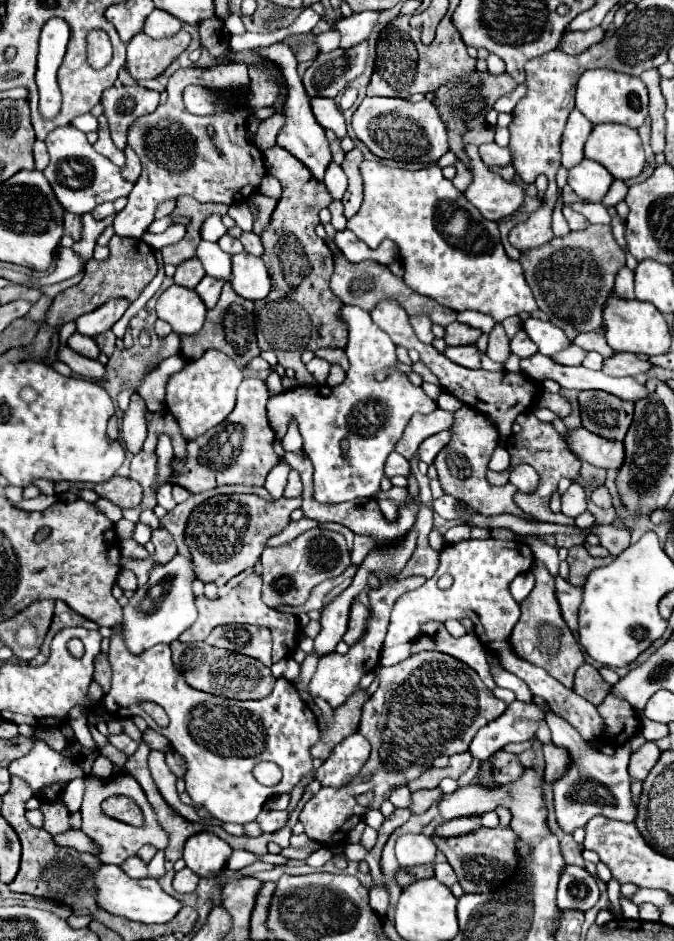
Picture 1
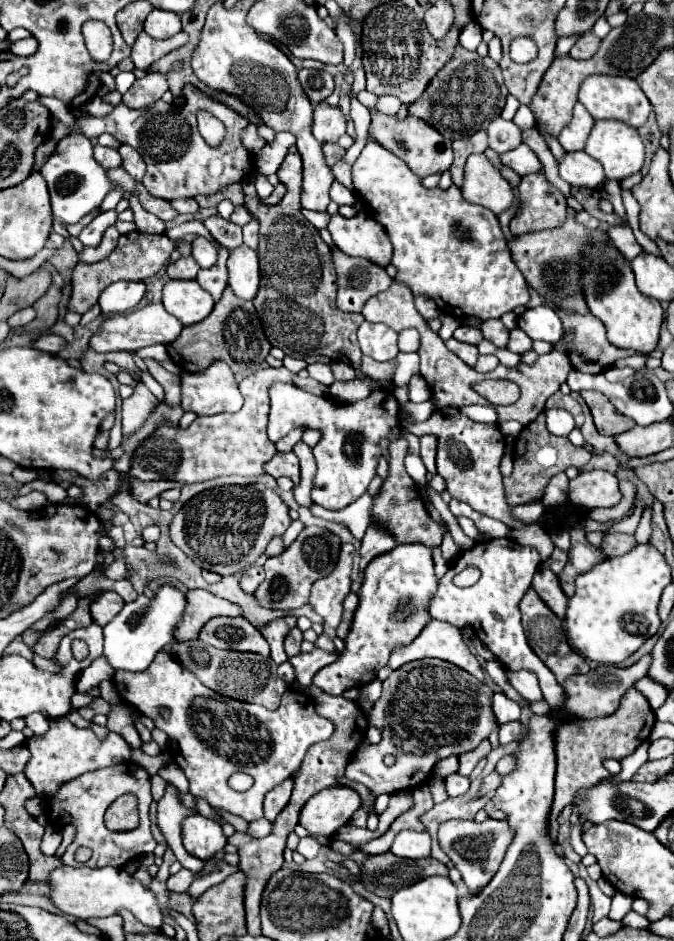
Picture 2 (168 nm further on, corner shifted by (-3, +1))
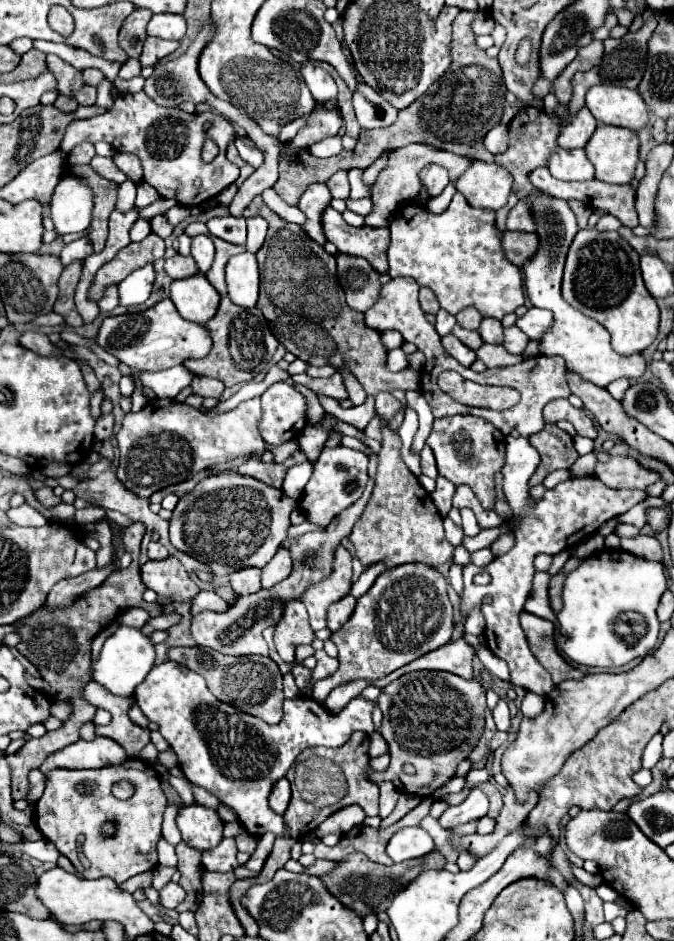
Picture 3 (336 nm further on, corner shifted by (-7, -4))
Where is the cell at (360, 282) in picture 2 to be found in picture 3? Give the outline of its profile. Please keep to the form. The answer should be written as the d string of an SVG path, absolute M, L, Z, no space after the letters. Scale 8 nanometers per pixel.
M337 253L337 275L345 291L347 305L365 313L381 291L379 273L363 257Z

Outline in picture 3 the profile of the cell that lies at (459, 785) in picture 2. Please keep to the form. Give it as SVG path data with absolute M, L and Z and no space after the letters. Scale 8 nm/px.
M471 769L471 771L467 773L467 777L465 777L465 785L467 785L469 789L473 789L473 787L477 787L477 785L483 785L483 783L487 783L487 781L489 781L487 769Z

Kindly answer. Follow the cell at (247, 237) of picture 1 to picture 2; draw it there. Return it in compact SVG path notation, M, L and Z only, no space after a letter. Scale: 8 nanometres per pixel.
M251 220L249 224L243 226L243 242L251 250L257 250L257 234L259 234L259 222L257 220Z

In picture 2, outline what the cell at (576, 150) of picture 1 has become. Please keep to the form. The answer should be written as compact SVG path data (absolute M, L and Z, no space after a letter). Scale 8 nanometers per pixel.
M577 104L573 110L573 120L571 124L567 124L567 128L561 130L559 134L559 142L567 152L575 152L575 150L583 150L585 142L589 138L589 132L593 128L595 120L593 116L585 110L583 104Z

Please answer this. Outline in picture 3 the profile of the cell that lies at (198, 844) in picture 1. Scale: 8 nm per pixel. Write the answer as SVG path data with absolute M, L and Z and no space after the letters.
M203 805L183 807L177 815L177 827L183 841L197 851L211 851L223 839L223 823L219 815Z

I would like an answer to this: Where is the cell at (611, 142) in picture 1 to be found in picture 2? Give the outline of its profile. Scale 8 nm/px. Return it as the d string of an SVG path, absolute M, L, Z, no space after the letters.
M597 120L585 152L601 162L609 180L617 182L639 172L645 162L645 146L637 130L619 120Z

